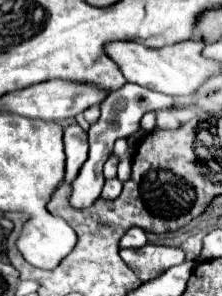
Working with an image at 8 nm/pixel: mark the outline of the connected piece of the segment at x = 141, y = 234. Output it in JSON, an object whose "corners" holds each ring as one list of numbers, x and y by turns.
{"corners":[[131,227,121,239,121,247,141,247,145,243,147,243,147,233,141,227]]}

